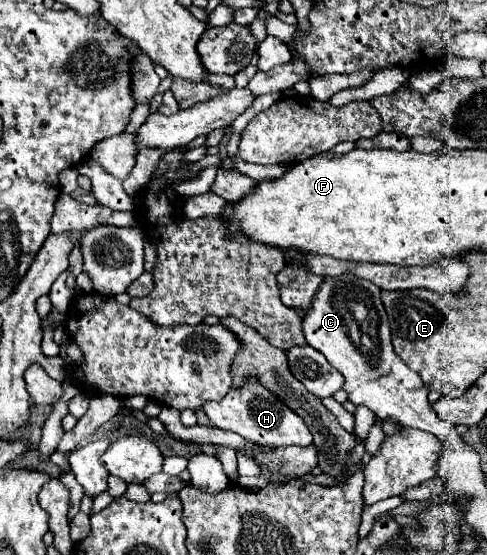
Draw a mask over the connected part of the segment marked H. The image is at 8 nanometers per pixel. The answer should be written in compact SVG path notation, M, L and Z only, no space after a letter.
M246 382L246 386L240 386L238 390L230 388L230 392L220 402L204 402L204 412L210 418L210 422L220 430L230 430L246 440L258 442L258 444L272 444L272 446L308 446L312 442L312 434L302 422L294 410L284 406L276 394L270 394L262 386L262 382Z

